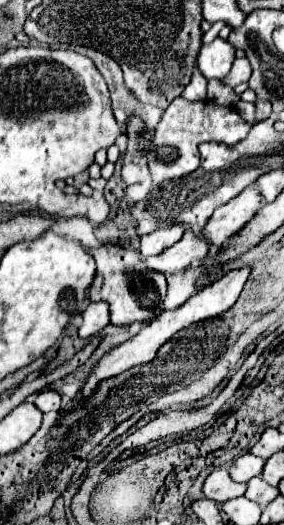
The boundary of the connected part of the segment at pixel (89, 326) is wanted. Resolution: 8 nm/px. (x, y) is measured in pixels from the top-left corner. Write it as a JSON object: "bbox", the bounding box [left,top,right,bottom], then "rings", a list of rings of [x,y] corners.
{"bbox":[79,302,109,338],"rings":[[[91,302],[81,316],[83,324],[79,326],[79,338],[91,338],[99,334],[109,324],[107,302]]]}

